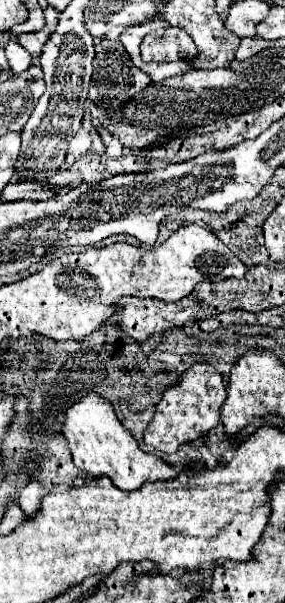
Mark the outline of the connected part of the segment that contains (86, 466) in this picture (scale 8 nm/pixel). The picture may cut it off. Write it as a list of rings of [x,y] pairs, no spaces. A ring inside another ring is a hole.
[[[95,392],[83,396],[79,402],[75,402],[75,406],[65,410],[65,422],[61,430],[69,442],[73,462],[79,470],[91,476],[111,476],[113,484],[125,492],[131,492],[145,482],[175,478],[175,472],[161,458],[147,454],[137,446],[129,430],[117,420],[109,400]]]

